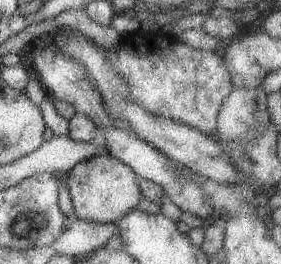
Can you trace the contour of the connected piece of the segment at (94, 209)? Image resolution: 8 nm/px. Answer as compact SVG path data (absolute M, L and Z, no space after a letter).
M108 153L77 162L67 171L66 184L74 214L78 219L96 223L115 223L141 199L134 171Z

